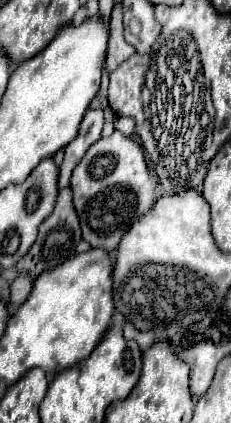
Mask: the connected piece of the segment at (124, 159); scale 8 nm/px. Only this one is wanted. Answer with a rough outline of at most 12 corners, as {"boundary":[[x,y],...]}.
{"boundary":[[114,130],[70,178],[82,238],[116,250],[156,202],[136,140]]}

